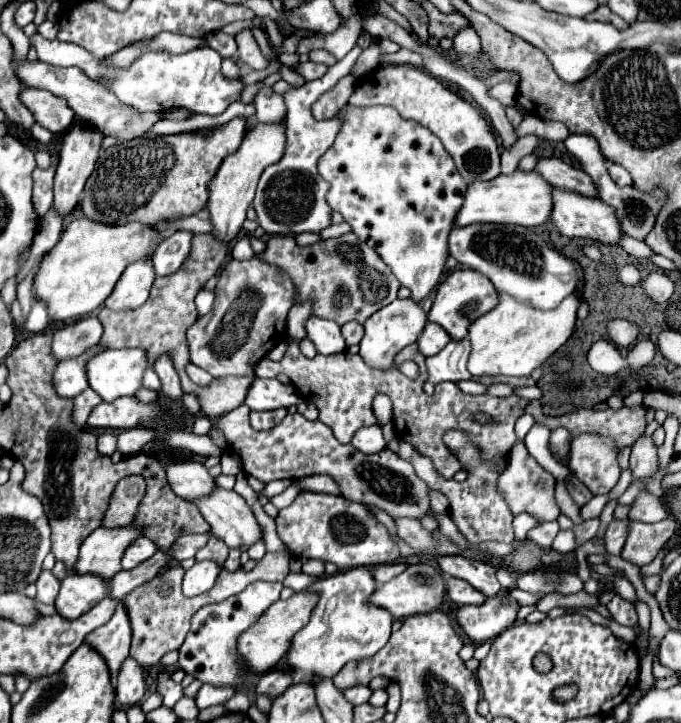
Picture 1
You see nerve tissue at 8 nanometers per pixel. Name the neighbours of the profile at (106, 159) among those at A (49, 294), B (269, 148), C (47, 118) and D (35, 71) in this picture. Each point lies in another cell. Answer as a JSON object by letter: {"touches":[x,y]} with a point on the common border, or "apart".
{"A":{"touches":[119,224]},"B":{"touches":[219,166]},"C":"apart","D":{"touches":[134,138]}}

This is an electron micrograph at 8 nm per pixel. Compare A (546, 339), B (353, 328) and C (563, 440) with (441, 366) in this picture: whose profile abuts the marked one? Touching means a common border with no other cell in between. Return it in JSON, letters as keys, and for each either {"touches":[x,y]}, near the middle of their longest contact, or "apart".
{"A":{"touches":[469,356]},"B":"apart","C":"apart"}

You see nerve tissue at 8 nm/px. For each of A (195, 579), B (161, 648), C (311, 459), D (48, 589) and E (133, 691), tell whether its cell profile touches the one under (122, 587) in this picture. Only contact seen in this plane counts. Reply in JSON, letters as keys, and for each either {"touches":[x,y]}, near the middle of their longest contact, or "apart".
{"A":"apart","B":{"touches":[146,581]},"C":"apart","D":"apart","E":"apart"}

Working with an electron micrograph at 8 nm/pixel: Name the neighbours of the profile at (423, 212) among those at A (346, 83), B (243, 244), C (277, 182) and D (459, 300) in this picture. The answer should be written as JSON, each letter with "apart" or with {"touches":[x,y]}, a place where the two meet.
{"A":{"touches":[340,109]},"B":"apart","C":{"touches":[318,161]},"D":{"touches":[438,283]}}

